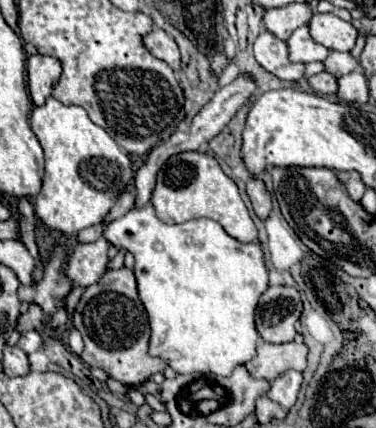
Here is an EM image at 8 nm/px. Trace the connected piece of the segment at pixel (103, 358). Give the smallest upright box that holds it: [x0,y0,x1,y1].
[70,269,168,387]

